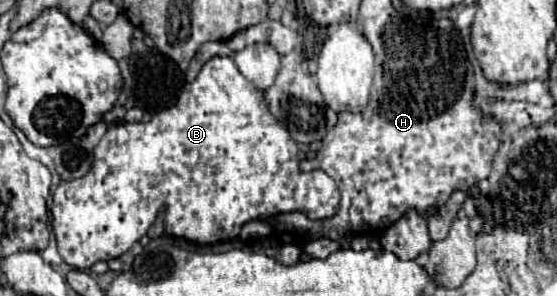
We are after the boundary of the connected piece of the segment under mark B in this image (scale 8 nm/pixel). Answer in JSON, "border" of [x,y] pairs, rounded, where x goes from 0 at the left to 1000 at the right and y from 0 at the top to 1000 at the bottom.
{"border":[[[409,189],[377,196],[348,277],[334,284],[320,345],[284,378],[269,412],[197,419],[187,466],[169,500],[162,581],[140,608],[115,608],[93,676],[93,777],[104,851],[118,892],[158,912],[172,878],[212,872],[248,818],[294,703],[298,791],[355,824],[417,811],[434,757],[478,743],[499,716],[546,716],[557,743],[600,730],[610,689],[603,615],[578,574],[535,574],[535,500],[513,426],[485,385],[470,311],[431,243],[409,250]]]}

